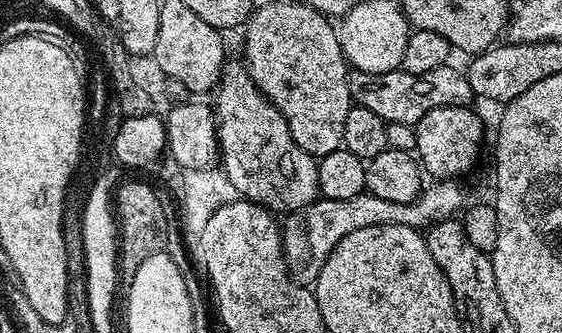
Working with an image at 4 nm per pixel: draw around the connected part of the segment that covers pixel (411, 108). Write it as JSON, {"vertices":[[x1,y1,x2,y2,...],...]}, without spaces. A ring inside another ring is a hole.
{"vertices":[[446,64,422,74,412,74,400,68,382,74,350,69,349,97,356,105,371,108,371,112,375,112,375,116,379,116,387,124,398,122,416,127,418,120,427,116,431,108,469,106,475,95,468,73,461,71,460,74,453,64]]}

